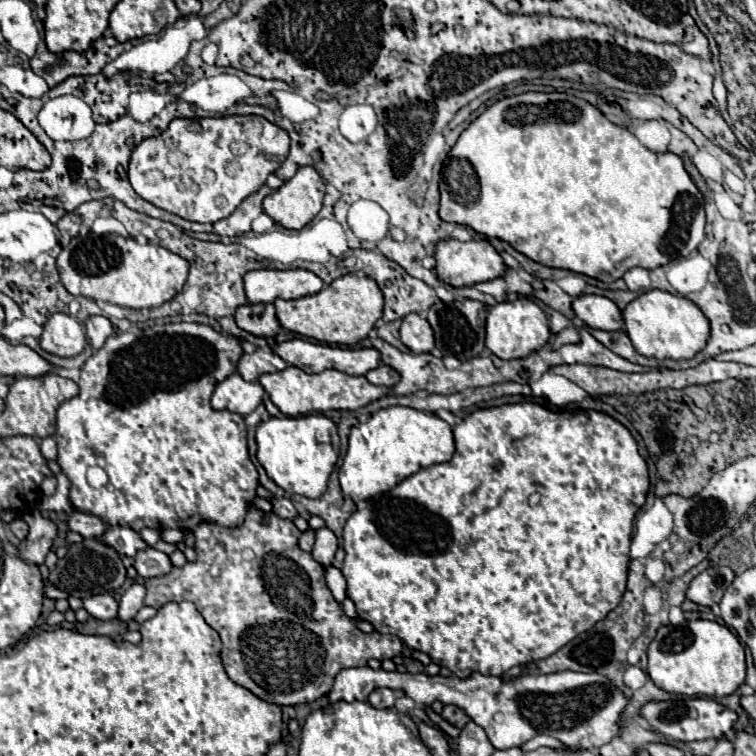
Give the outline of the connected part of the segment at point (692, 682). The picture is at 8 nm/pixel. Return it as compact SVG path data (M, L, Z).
M690 620L682 626L662 626L648 648L648 676L672 694L722 698L738 690L746 680L744 646L726 626L710 620Z

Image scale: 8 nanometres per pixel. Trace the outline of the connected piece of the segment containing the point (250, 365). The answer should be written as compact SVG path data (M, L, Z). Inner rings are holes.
M258 348L252 354L242 354L242 358L238 360L238 374L248 380L254 382L260 374L264 372L278 372L284 370L288 364L270 348Z

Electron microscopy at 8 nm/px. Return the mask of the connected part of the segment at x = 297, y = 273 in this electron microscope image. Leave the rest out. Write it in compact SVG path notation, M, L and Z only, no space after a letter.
M292 268L292 270L252 270L244 276L246 298L252 304L274 302L276 298L292 300L320 292L324 286L310 270Z

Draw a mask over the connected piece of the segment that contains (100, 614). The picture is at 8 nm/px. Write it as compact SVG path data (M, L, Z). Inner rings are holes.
M98 594L98 596L86 598L84 600L84 608L88 610L90 616L94 616L98 620L112 620L112 618L116 618L118 602L110 594Z

